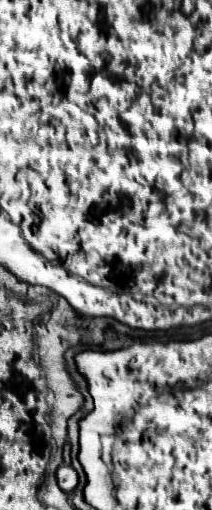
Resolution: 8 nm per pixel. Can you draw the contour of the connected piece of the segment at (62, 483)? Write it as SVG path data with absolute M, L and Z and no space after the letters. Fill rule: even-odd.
M68 465L58 467L56 479L58 479L58 487L60 487L64 493L70 493L70 491L78 485L78 475L76 475L76 471L74 471L72 467L68 467Z

